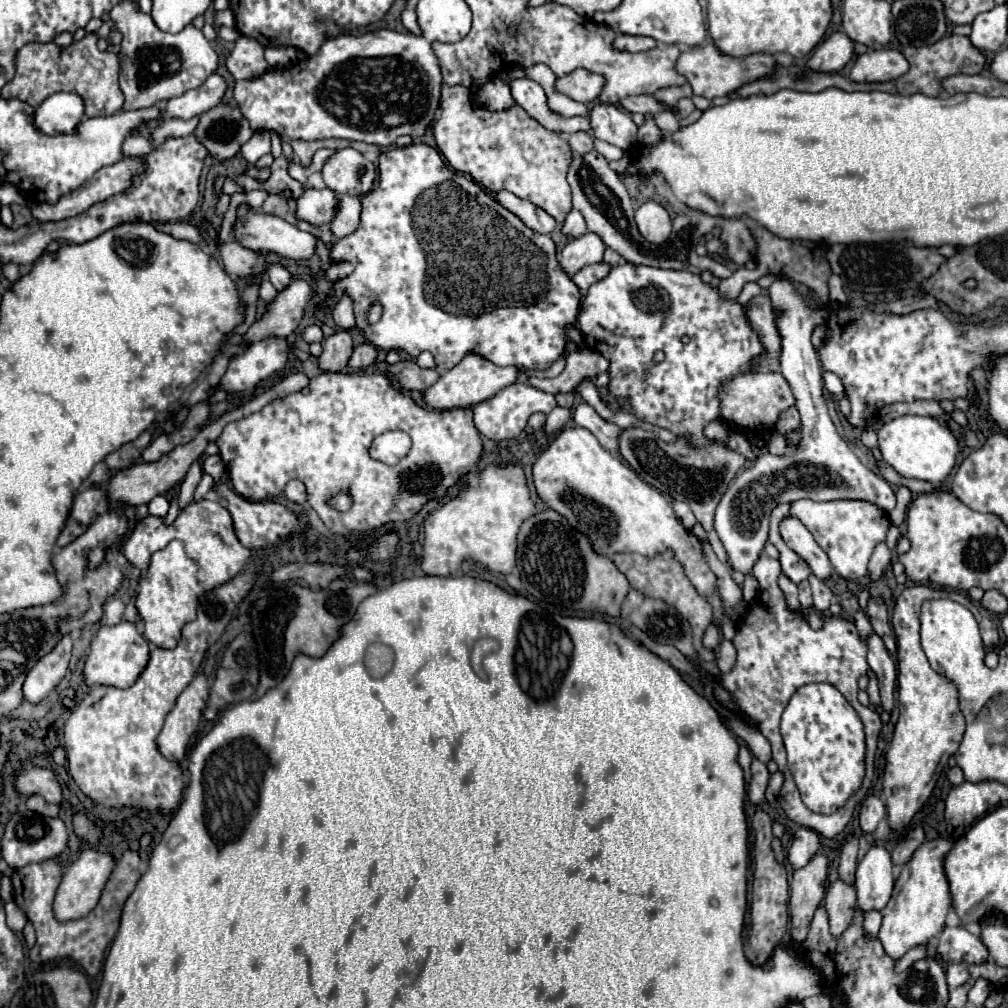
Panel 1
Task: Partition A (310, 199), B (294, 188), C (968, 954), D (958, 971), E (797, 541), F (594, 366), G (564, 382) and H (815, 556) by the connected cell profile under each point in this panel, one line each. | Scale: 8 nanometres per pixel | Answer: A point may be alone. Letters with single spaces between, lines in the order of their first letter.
A
B
C
D
E H
F G

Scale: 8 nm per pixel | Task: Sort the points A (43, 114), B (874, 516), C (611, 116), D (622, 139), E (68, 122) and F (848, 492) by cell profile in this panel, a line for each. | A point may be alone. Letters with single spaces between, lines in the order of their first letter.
A E
B
C D
F

